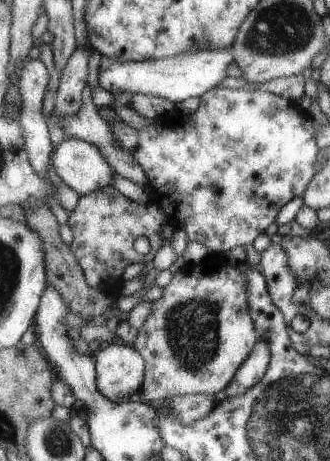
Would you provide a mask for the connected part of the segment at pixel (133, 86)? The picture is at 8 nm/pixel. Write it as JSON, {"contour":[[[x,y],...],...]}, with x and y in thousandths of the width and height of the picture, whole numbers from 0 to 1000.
{"contour":[[[706,104],[618,106],[600,113],[561,113],[500,128],[439,132],[367,132],[309,124],[300,143],[300,184],[336,202],[403,202],[497,210],[512,219],[542,223],[573,210],[609,210],[636,193],[655,191],[700,145],[715,137]]]}

